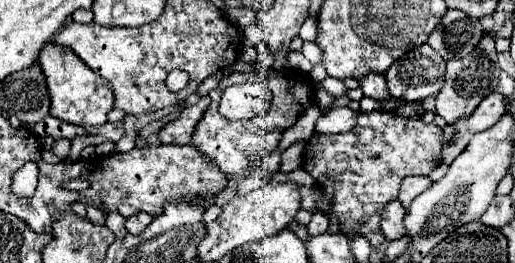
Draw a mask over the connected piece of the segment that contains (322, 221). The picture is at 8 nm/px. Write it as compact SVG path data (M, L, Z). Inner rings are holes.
M323 212L313 214L311 222L307 224L307 230L309 230L311 236L319 236L319 234L323 234L323 232L327 232L327 228L329 228L329 218L327 218Z

